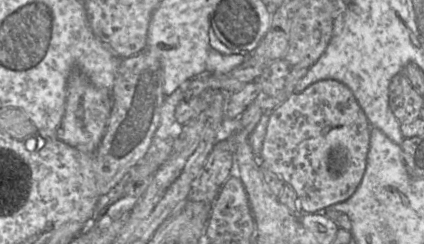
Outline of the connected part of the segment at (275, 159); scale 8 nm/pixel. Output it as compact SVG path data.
M325 79L300 93L292 93L270 113L259 160L261 166L279 175L294 189L298 197L297 214L316 213L346 200L355 192L366 169L369 143L370 124L353 92L342 82Z

